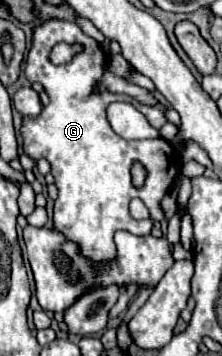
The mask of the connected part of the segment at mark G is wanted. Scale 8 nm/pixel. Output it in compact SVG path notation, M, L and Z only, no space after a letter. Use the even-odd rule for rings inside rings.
M47 21L35 27L33 45L27 53L25 75L29 81L39 81L47 95L49 105L43 107L37 117L23 117L21 137L23 137L23 153L31 159L47 159L51 165L51 175L55 177L55 185L59 189L59 197L55 199L53 223L55 229L73 241L79 247L79 253L91 261L99 271L109 269L117 259L113 235L123 229L133 235L149 235L153 223L163 219L163 211L159 209L161 197L173 185L173 181L181 173L181 159L177 149L165 139L143 139L143 141L127 141L119 137L107 117L105 109L111 101L127 101L135 109L139 109L151 127L163 127L167 123L165 111L161 105L145 105L129 95L91 95L93 85L101 79L105 53L101 45L87 37L79 25L69 21ZM55 43L81 43L83 51L79 51L71 63L51 65L49 51ZM139 161L145 171L145 183L141 187L133 185L131 167ZM133 197L143 199L151 217L147 221L135 221L129 215L129 201Z

